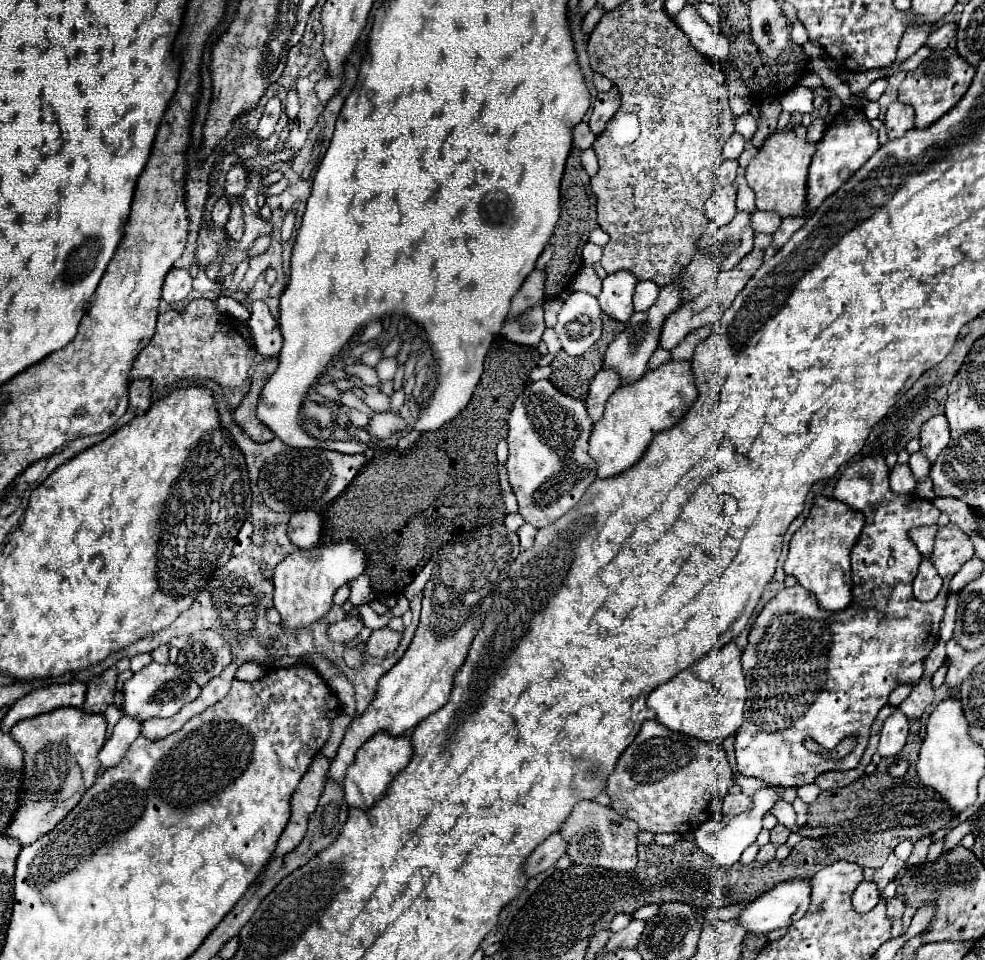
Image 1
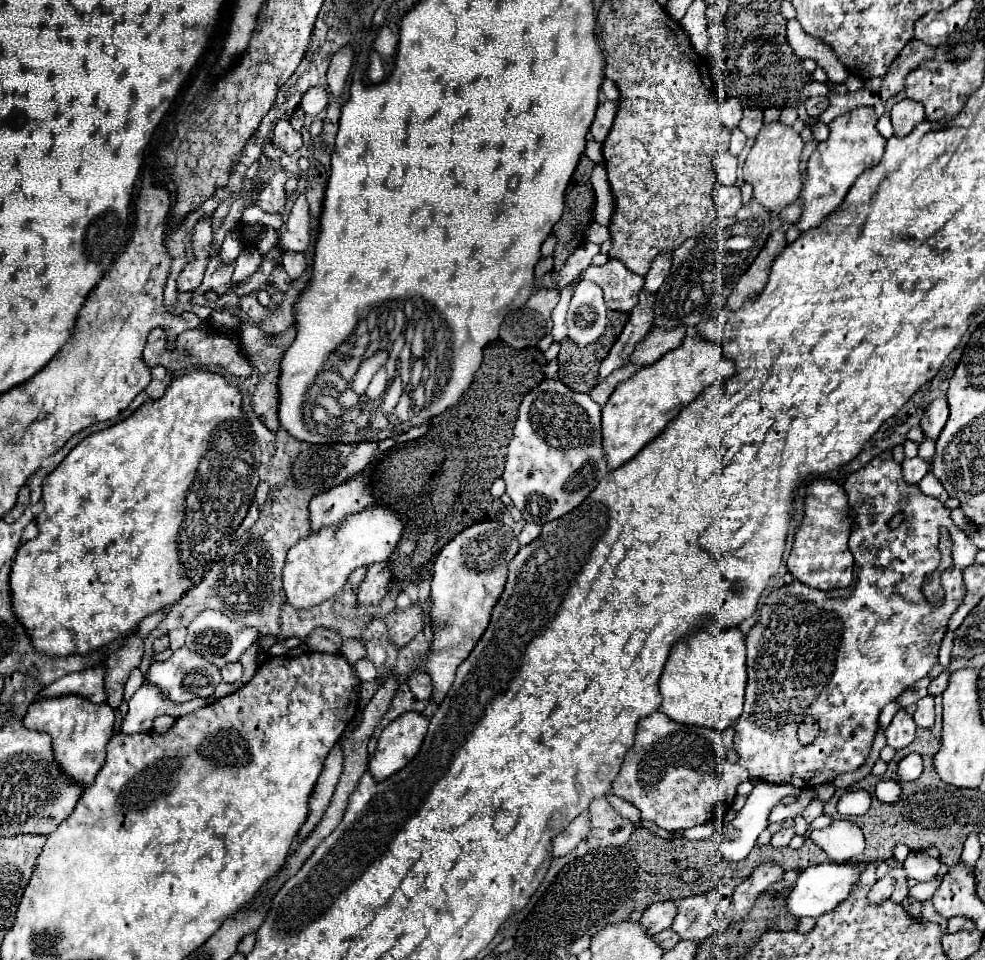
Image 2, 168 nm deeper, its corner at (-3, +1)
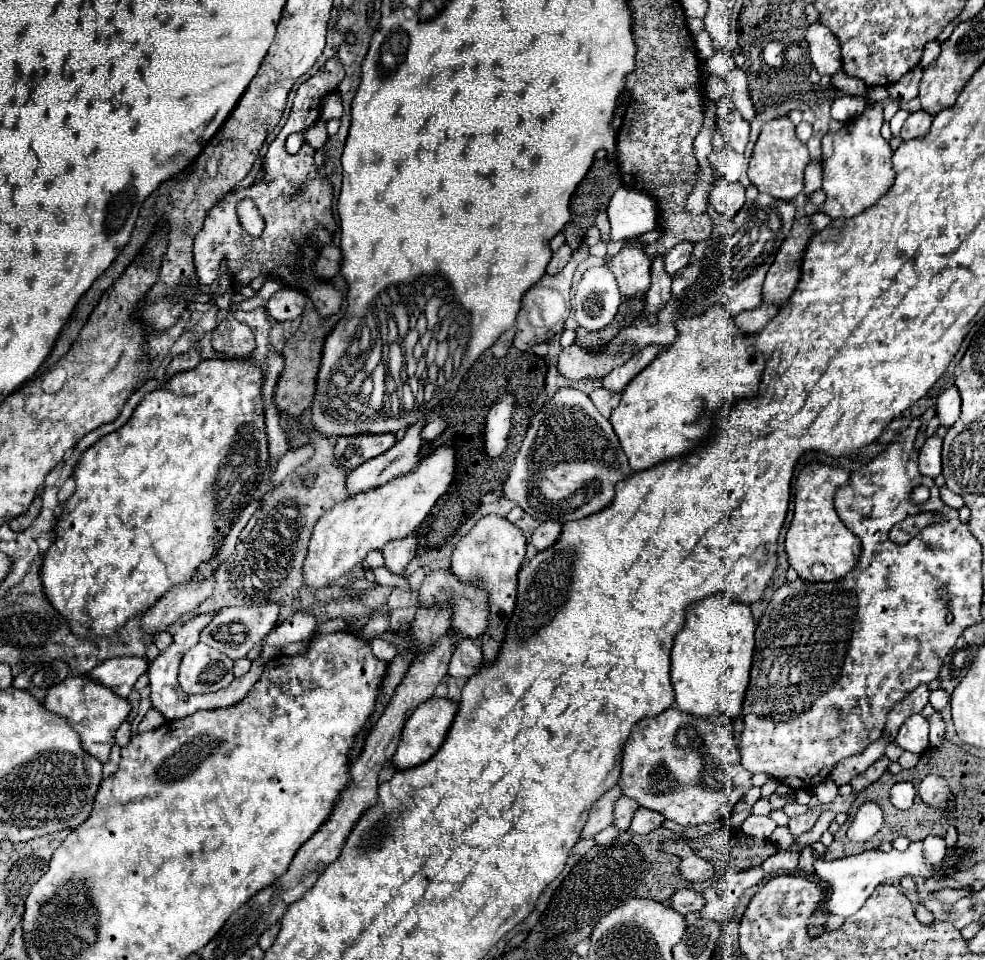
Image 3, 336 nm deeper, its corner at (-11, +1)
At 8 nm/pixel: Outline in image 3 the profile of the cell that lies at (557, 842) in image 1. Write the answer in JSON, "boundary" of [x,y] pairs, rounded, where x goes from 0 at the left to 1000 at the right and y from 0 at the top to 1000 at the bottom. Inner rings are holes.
{"boundary":[[[621,819],[619,823],[615,823],[615,827],[611,827],[611,831],[607,831],[607,835],[603,835],[599,844],[599,852],[591,865],[591,873],[599,873],[607,869],[609,865],[613,865],[623,856],[623,835],[629,829],[631,829],[629,819]]]}

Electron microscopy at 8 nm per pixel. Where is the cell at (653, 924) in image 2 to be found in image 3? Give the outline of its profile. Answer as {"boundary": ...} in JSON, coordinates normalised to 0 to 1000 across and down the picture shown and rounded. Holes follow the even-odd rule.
{"boundary":[[[698,925],[688,927],[680,938],[682,938],[682,946],[694,954],[713,948],[713,931],[707,927],[698,927]]]}

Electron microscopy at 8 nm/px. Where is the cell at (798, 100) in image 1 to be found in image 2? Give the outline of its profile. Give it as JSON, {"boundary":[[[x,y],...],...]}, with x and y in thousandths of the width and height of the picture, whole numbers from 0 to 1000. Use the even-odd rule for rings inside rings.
{"boundary":[[[822,100],[816,104],[816,113],[822,123],[832,121],[839,115],[839,110],[841,110],[841,102],[837,102],[837,100]]]}

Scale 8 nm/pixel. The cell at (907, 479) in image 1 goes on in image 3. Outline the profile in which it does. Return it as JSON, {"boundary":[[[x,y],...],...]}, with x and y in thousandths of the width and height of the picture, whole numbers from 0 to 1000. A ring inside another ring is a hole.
{"boundary":[[[944,454],[940,458],[940,463],[934,469],[934,477],[932,477],[932,485],[936,490],[938,496],[950,498],[956,494],[956,483],[954,483],[954,469],[956,469],[956,456],[954,454]]]}

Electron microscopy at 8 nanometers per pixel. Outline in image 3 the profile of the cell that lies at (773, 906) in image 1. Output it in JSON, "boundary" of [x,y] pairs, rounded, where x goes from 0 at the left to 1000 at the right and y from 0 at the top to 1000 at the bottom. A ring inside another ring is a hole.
{"boundary":[[[928,875],[924,877],[922,885],[912,888],[912,885],[904,885],[904,888],[895,888],[895,885],[879,885],[875,890],[869,892],[859,892],[853,896],[835,896],[830,894],[826,898],[826,906],[830,910],[830,915],[841,921],[841,933],[837,938],[837,948],[855,956],[865,954],[869,948],[873,948],[873,944],[881,938],[881,933],[887,929],[887,925],[891,921],[908,921],[918,913],[936,913],[936,915],[966,915],[969,908],[973,908],[973,898],[979,894],[981,883],[973,883],[971,879],[960,883],[960,892],[956,896],[956,900],[944,902],[938,896],[938,881],[936,875]]]}

